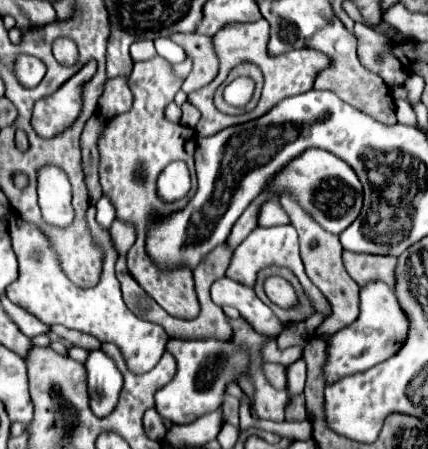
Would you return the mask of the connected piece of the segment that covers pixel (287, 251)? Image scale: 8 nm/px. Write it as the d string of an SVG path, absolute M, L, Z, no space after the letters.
M275 226L275 228L255 228L233 252L233 260L231 260L231 266L227 270L227 276L241 282L241 284L247 284L247 286L253 286L255 284L255 276L261 268L265 266L271 266L271 264L277 264L277 266L285 266L285 268L291 268L295 272L295 276L299 278L299 282L303 284L303 288L307 290L307 294L313 298L313 304L317 308L317 312L329 316L331 314L331 306L329 302L323 298L323 294L315 288L315 284L309 280L309 276L305 274L303 270L303 262L301 262L301 256L299 256L299 242L297 242L297 232L295 228L291 226Z

